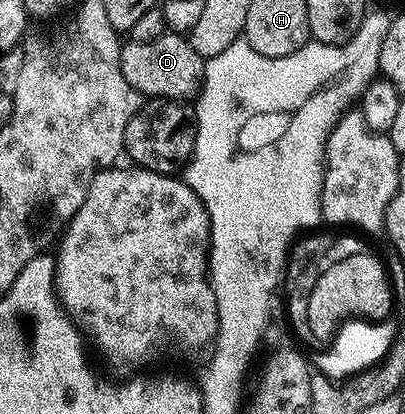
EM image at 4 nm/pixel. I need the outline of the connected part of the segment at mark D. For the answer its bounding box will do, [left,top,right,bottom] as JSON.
[120,33,206,100]

